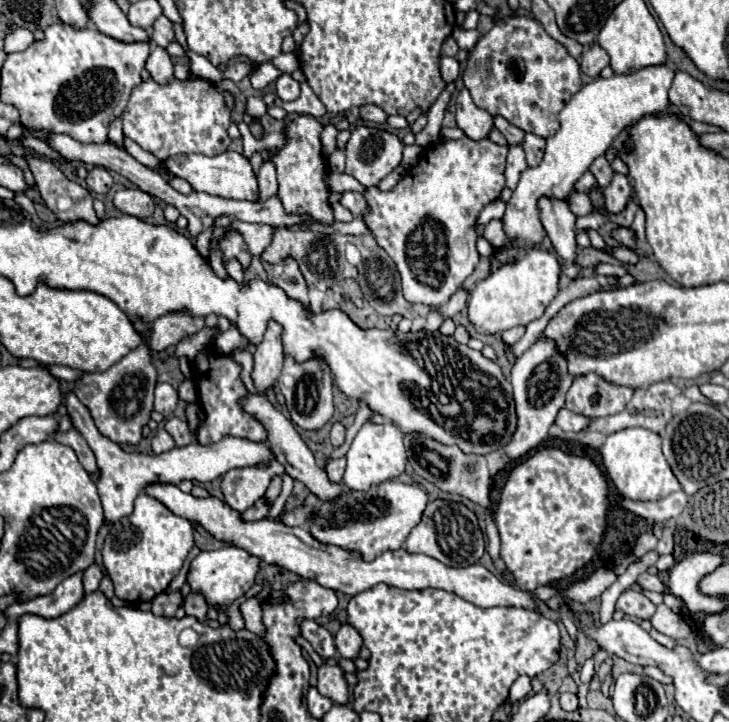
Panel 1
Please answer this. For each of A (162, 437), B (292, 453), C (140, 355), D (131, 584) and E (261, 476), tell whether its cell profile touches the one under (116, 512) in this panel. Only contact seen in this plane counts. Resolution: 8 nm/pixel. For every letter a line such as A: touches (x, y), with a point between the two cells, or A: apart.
A: touches (163, 452)
B: touches (270, 449)
C: touches (93, 421)
D: touches (130, 513)
E: touches (248, 465)

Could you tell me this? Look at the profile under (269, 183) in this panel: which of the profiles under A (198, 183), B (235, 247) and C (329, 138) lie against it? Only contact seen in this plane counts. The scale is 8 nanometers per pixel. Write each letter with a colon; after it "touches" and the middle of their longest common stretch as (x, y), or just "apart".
A: touches (257, 187)
B: apart
C: apart

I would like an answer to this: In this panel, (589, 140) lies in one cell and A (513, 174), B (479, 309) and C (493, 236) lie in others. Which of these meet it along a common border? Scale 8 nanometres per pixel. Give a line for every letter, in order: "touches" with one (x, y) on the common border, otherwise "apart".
A: touches (519, 177)
B: touches (514, 261)
C: touches (504, 234)

